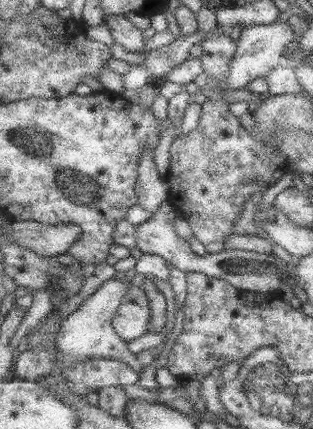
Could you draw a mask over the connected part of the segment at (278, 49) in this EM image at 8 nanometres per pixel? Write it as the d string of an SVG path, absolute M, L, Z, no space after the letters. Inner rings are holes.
M275 22L271 25L252 25L240 33L238 48L232 61L229 63L229 74L225 81L228 89L244 89L248 83L264 78L278 65L284 63L283 57L286 45L294 39L294 29L288 24Z

